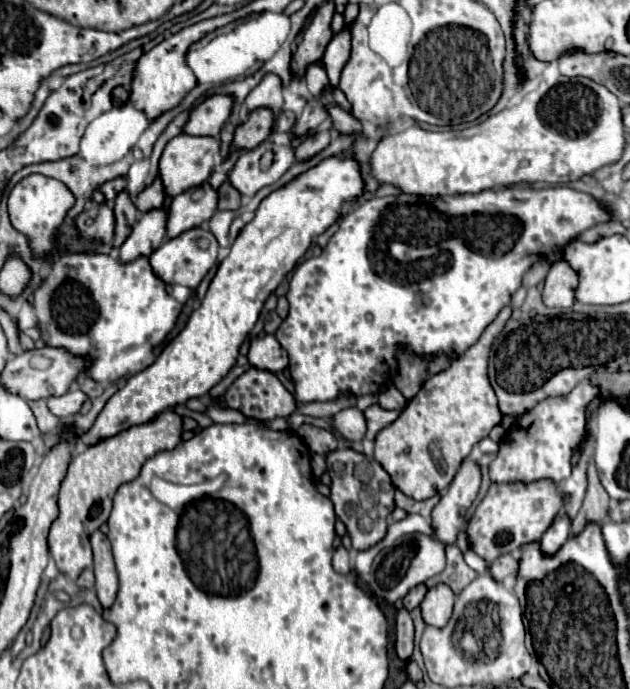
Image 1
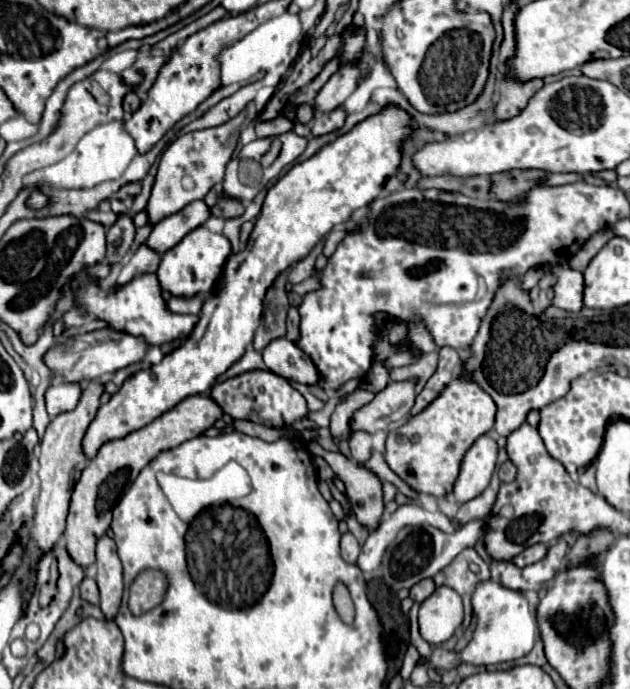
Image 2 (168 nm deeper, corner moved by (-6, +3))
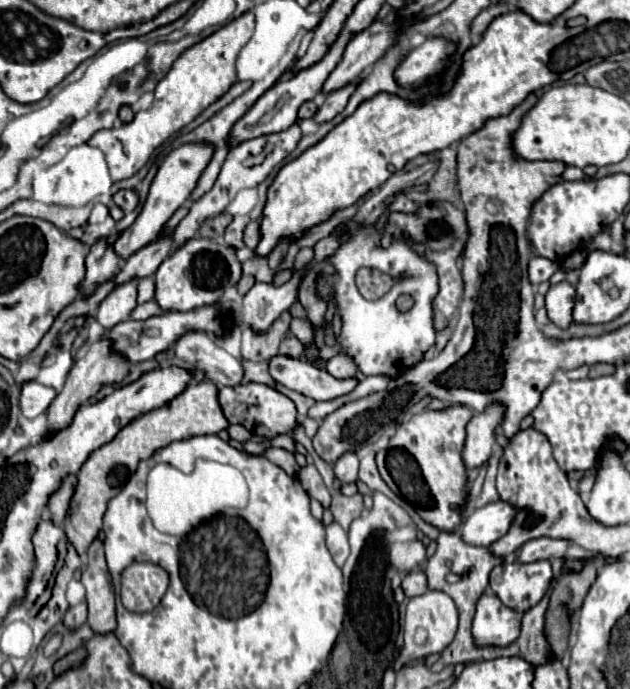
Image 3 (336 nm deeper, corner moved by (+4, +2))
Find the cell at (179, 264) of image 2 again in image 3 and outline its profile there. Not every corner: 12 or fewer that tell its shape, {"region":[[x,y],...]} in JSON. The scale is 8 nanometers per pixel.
{"region":[[190,239],[156,271],[164,311],[216,303],[240,281],[236,249]]}

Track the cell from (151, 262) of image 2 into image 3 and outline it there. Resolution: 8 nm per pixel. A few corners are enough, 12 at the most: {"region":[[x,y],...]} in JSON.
{"region":[[138,279],[118,285],[96,319],[106,331],[132,319]]}

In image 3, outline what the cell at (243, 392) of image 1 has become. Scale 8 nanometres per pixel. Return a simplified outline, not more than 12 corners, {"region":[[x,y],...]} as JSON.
{"region":[[260,383],[220,387],[230,423],[276,437],[296,427],[294,403]]}

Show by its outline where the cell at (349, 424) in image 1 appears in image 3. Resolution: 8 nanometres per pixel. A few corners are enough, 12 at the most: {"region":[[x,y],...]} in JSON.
{"region":[[344,453],[334,463],[340,483],[354,483],[358,475],[356,453]]}

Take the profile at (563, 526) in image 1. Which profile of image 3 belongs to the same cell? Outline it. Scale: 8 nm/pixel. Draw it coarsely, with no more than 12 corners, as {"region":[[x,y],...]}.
{"region":[[504,561],[490,587],[510,609],[532,609],[552,583],[550,561]]}

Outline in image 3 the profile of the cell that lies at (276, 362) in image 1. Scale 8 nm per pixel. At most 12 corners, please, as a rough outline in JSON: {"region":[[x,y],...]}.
{"region":[[304,357],[270,359],[270,375],[316,401],[348,395],[356,379],[334,379]]}

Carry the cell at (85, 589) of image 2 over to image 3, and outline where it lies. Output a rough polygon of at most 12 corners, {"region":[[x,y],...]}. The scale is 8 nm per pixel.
{"region":[[86,603],[70,607],[64,627],[76,631],[86,623]]}

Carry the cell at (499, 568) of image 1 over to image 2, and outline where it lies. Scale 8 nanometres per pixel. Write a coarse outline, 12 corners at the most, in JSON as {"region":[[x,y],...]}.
{"region":[[534,544],[512,562],[518,568],[542,560],[546,544]]}

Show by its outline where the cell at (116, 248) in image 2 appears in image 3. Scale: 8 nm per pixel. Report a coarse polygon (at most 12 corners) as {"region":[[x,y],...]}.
{"region":[[106,241],[90,247],[80,283],[88,297],[118,273],[118,255]]}

